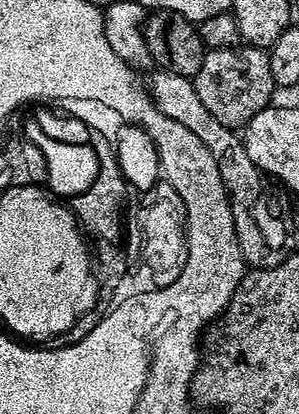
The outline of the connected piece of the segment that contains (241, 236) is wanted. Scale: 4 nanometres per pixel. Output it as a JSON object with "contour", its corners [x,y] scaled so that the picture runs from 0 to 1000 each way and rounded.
{"contour":[[[575,171],[548,174],[495,179],[495,184],[502,181],[498,196],[492,193],[498,232],[528,268],[552,280],[569,280],[572,287],[595,290],[619,307],[632,307],[706,365],[719,394],[729,396],[742,442],[773,478],[793,594],[813,616],[823,643],[883,643],[893,630],[886,618],[896,616],[900,601],[886,594],[886,572],[873,565],[856,529],[846,527],[846,486],[860,486],[873,476],[876,411],[863,408],[860,396],[839,384],[839,374],[826,374],[816,338],[766,304],[732,297],[732,287],[719,287],[719,278],[706,278],[706,268],[692,268],[692,258],[679,258],[679,239],[666,239],[642,193]]]}

